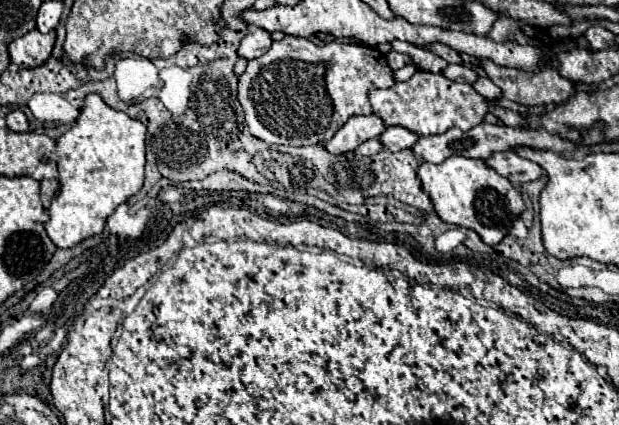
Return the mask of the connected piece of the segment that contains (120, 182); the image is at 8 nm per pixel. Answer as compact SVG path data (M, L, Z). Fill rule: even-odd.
M89 94L73 128L57 140L59 190L49 206L45 230L57 248L73 248L101 234L113 210L143 186L147 128L125 112L109 108L101 96Z

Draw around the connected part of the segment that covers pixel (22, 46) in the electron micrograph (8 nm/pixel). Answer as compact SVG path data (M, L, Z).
M37 28L27 32L25 36L13 40L9 44L9 60L21 68L33 68L43 64L53 50L55 44L55 30L41 34Z

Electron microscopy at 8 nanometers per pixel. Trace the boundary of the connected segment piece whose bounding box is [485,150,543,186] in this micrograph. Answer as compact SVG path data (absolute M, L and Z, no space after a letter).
M513 150L495 152L495 156L487 158L485 164L491 166L501 176L505 176L507 180L511 180L511 184L515 184L515 186L531 182L531 180L537 180L543 174L539 164L517 156Z

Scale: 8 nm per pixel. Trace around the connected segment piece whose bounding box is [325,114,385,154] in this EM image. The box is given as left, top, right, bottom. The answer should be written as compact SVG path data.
M375 114L351 116L351 120L347 120L347 124L343 124L343 128L339 128L339 132L325 142L325 150L331 154L353 152L365 140L377 138L383 130L385 130L385 124Z

